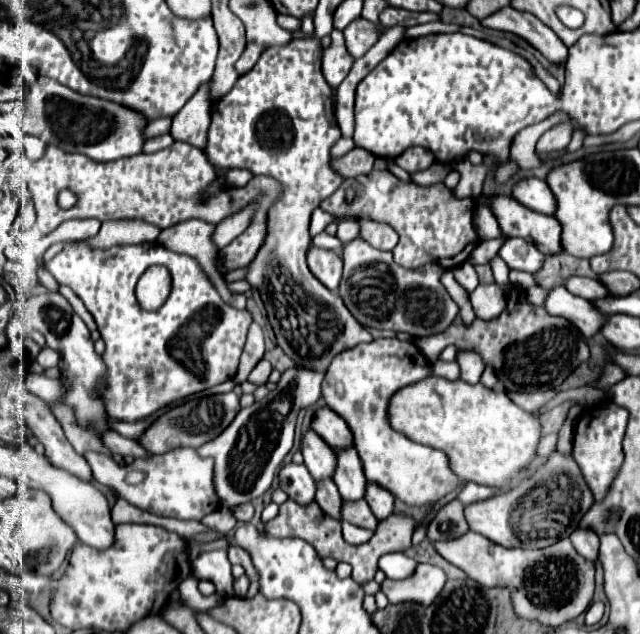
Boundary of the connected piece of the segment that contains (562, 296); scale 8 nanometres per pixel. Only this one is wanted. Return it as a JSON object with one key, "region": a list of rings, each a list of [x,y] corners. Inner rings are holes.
{"region":[[[557,286],[551,290],[545,300],[545,308],[549,314],[569,318],[569,322],[573,322],[585,334],[585,338],[599,334],[605,322],[609,320],[609,314],[597,310],[593,302],[569,294],[565,286]]]}

